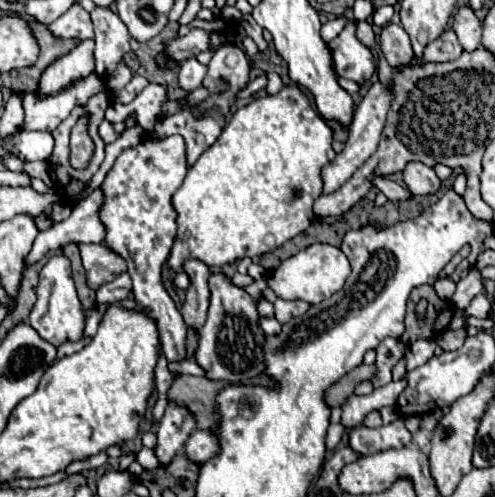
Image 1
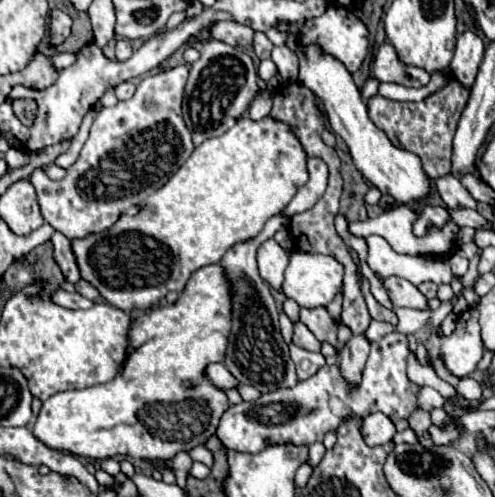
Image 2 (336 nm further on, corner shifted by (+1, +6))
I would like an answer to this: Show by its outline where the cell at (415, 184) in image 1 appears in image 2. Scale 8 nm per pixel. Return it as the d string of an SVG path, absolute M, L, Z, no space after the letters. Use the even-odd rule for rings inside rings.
M447 174L439 180L435 180L435 188L443 202L449 208L477 208L477 200L467 192L467 188L459 182L459 178Z

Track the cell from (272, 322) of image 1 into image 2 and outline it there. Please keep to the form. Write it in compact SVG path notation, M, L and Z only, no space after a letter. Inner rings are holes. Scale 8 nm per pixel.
M321 442L311 444L311 446L309 446L309 458L307 458L307 464L309 464L309 466L317 466L317 464L321 462L323 454L325 454L325 446L323 446Z

